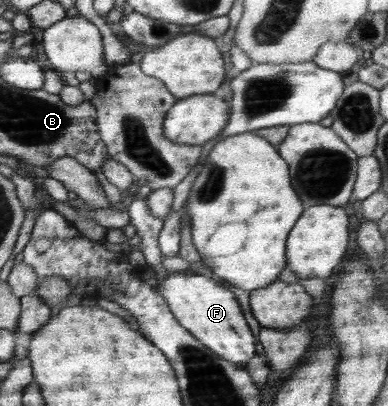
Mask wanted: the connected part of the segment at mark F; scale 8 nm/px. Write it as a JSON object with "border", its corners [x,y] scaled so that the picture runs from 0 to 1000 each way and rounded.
{"border":[[[492,667],[443,670],[428,692],[410,692],[407,709],[436,741],[438,761],[464,798],[564,879],[631,899],[660,877],[660,835],[613,756],[613,741],[603,736],[603,722],[588,709],[541,682]]]}

